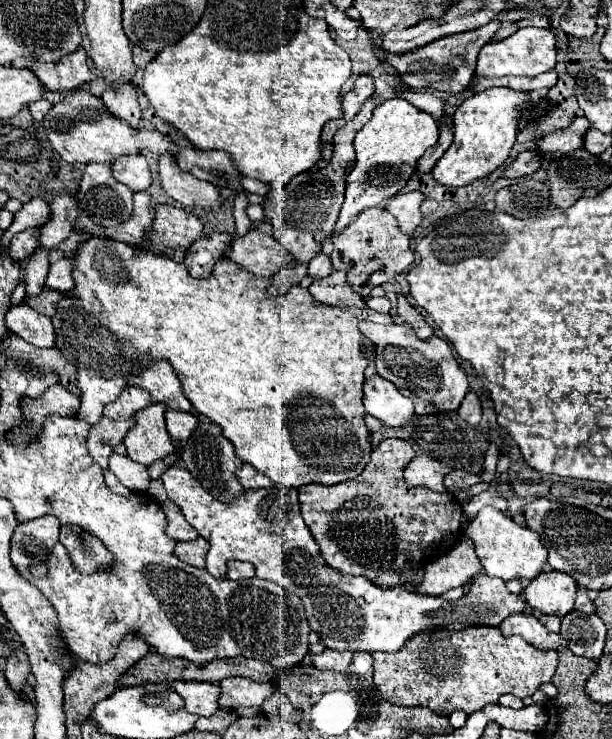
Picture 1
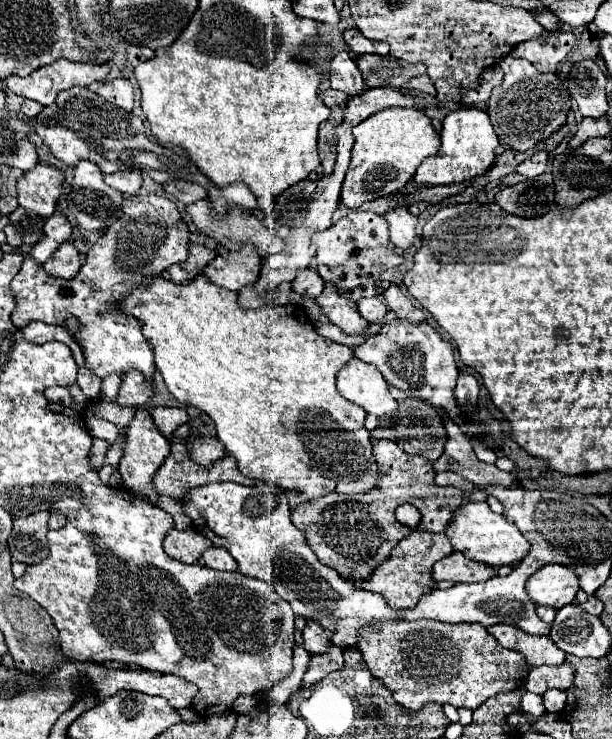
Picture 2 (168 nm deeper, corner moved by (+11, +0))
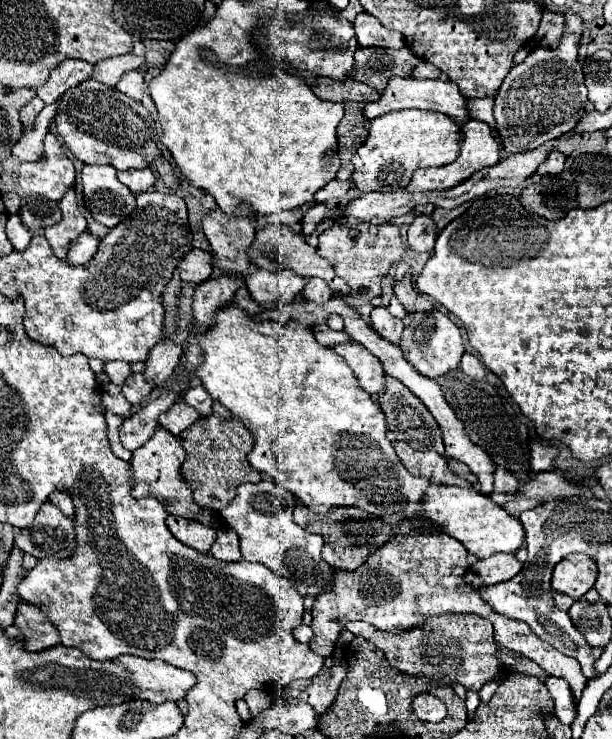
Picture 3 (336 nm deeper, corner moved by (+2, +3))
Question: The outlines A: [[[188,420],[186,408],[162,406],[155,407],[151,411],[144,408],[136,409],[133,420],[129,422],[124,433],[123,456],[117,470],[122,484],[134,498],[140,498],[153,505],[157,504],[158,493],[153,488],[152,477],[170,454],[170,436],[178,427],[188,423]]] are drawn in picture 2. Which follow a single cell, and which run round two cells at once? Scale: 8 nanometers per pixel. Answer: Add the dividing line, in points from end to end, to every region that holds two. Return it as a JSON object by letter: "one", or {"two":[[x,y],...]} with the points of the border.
{"A":{"two":[[150,411],[156,428],[168,439]]}}

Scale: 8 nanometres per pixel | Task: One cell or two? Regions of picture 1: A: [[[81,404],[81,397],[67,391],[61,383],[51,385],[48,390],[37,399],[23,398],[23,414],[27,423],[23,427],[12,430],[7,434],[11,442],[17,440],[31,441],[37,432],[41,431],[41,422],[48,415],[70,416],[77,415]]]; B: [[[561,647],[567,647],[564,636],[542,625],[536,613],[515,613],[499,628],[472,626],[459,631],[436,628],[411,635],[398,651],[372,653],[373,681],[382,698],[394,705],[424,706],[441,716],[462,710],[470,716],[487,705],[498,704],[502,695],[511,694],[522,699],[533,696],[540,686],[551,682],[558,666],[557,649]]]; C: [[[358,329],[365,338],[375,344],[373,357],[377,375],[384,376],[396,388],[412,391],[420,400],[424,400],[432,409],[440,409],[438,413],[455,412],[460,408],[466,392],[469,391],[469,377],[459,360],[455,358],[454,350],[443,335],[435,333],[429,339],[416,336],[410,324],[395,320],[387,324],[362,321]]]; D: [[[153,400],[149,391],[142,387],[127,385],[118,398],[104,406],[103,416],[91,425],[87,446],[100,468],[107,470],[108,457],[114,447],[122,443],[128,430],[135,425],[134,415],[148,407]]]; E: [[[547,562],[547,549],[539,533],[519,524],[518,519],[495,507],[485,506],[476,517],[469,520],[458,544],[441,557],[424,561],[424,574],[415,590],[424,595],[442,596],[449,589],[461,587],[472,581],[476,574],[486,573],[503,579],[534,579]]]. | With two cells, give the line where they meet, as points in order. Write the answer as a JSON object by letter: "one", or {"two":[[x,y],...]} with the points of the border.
{"A":"one","B":{"two":[[499,627],[500,632],[504,636],[518,635],[538,648],[556,650]]},"C":"one","D":{"two":[[103,416],[116,420],[132,418]]},"E":{"two":[[463,534],[472,541],[483,571]]}}

